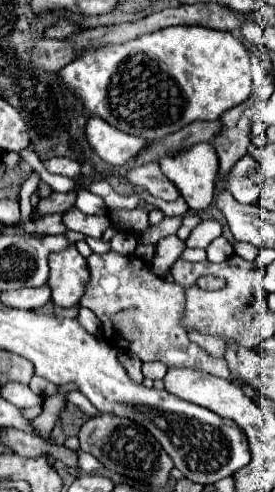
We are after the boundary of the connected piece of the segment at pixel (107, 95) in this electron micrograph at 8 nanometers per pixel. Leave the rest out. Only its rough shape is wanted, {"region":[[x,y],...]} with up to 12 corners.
{"region":[[165,27],[59,71],[149,139],[251,95],[243,39]]}

